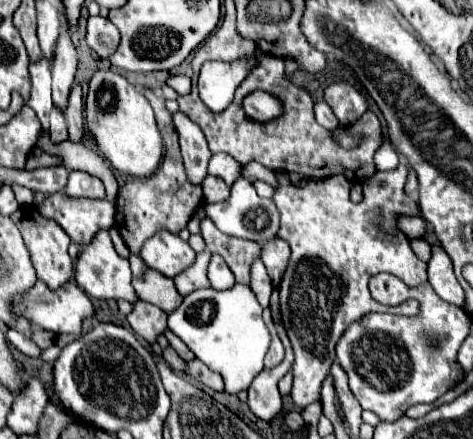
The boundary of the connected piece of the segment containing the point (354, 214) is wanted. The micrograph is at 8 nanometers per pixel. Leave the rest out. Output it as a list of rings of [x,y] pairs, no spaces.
[[[399,166],[391,172],[375,172],[373,176],[361,182],[363,186],[363,200],[353,204],[349,200],[349,180],[343,174],[335,174],[327,180],[311,180],[305,186],[293,186],[289,176],[277,172],[279,188],[275,190],[275,204],[281,214],[281,228],[279,236],[289,242],[291,258],[283,280],[279,284],[279,298],[281,298],[281,316],[287,336],[291,340],[295,362],[293,362],[293,388],[291,398],[299,408],[313,404],[319,398],[321,384],[329,374],[329,368],[335,360],[335,344],[345,332],[345,328],[369,312],[389,312],[389,314],[403,314],[413,316],[419,310],[419,302],[409,298],[399,306],[383,306],[369,296],[367,282],[373,274],[387,272],[401,278],[409,288],[415,288],[427,280],[427,264],[421,262],[415,252],[411,250],[409,238],[397,228],[399,216],[419,216],[419,204],[413,196],[405,194],[405,178],[407,168]]]

